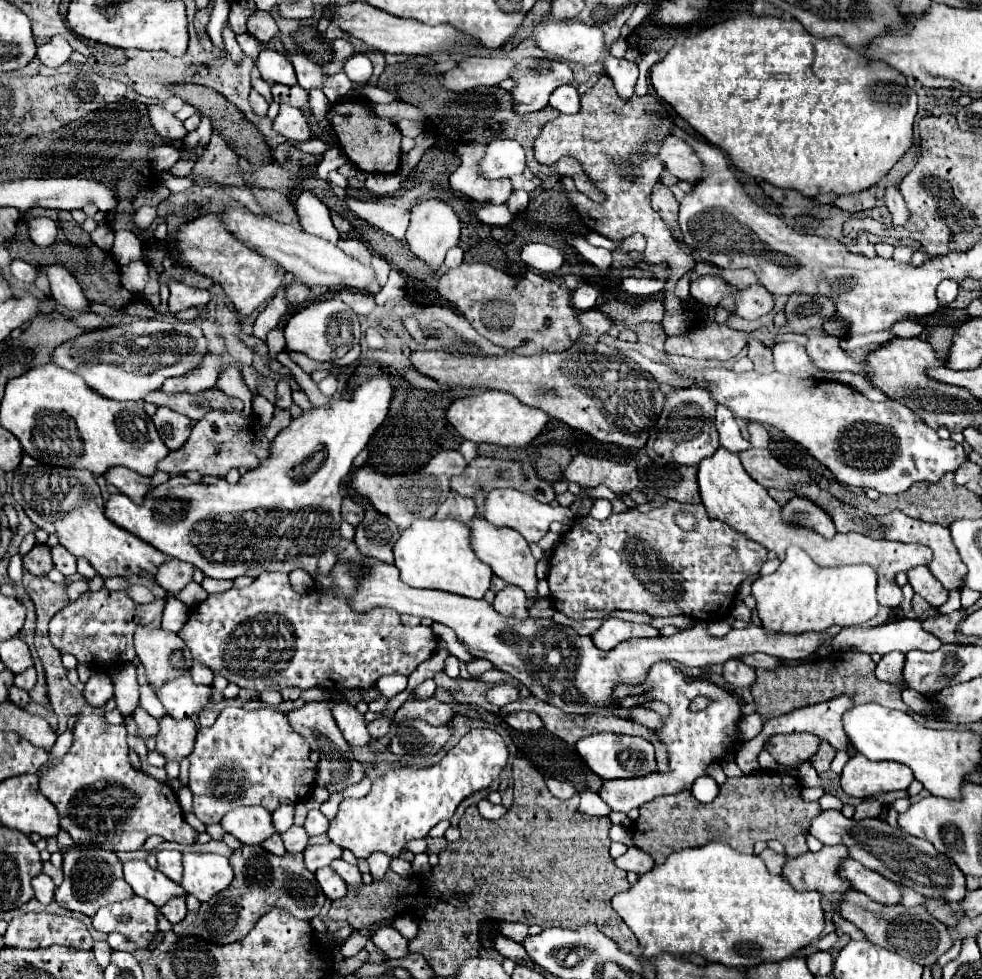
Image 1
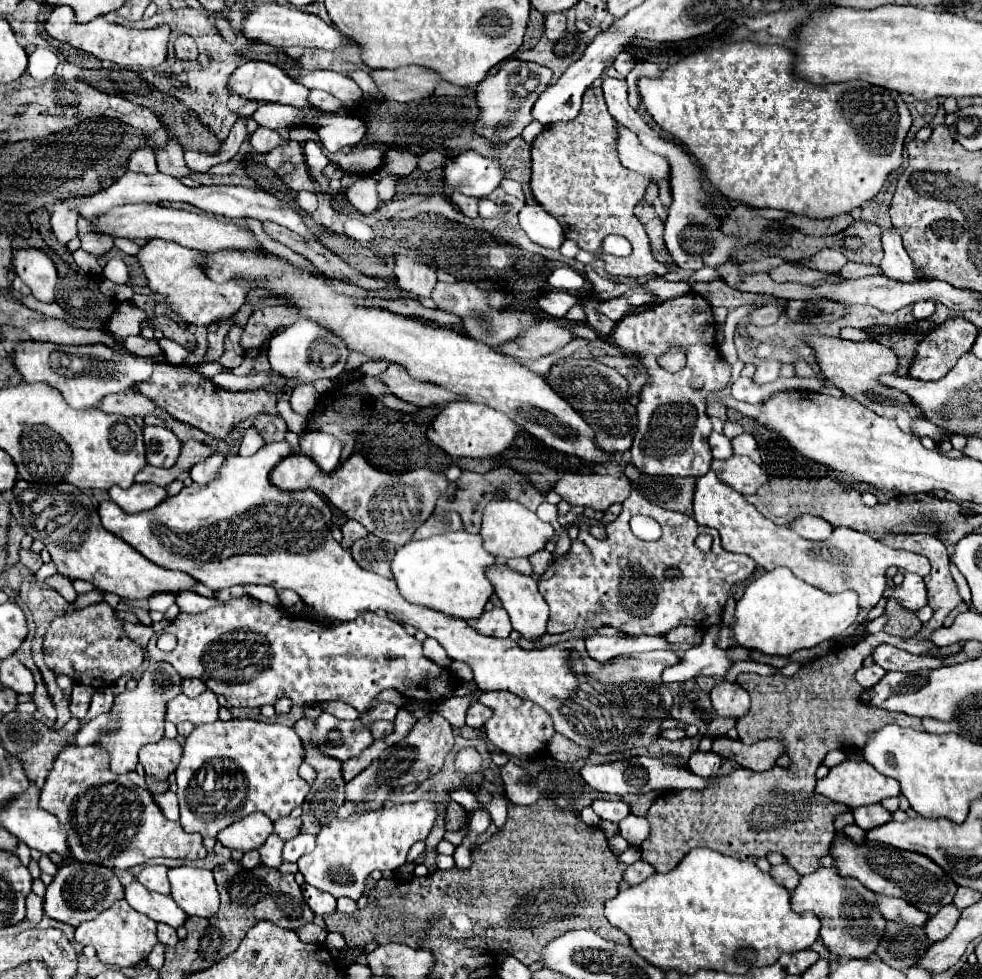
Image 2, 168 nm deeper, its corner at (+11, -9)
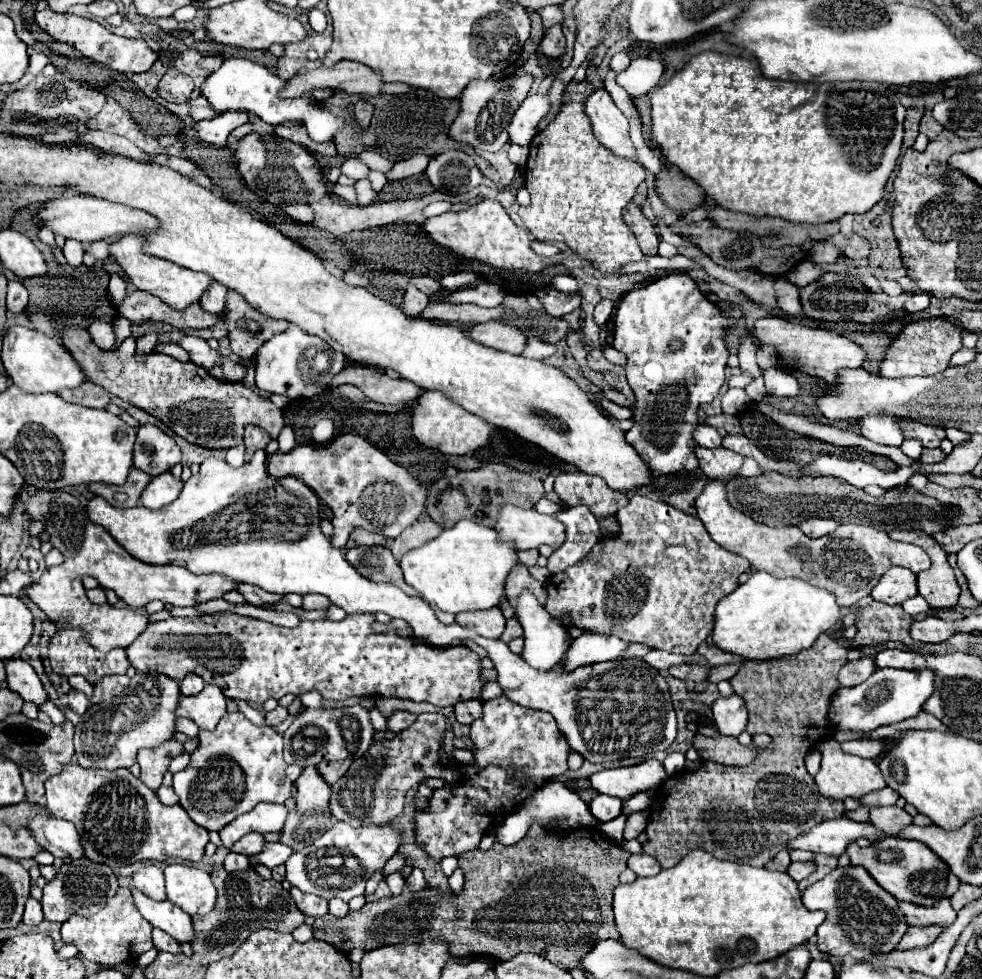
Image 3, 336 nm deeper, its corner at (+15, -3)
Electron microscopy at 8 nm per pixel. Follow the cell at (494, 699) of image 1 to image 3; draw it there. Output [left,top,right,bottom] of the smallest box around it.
[454,701,482,725]

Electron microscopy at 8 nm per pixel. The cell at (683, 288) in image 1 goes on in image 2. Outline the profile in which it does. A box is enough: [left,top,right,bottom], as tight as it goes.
[597,297,636,322]

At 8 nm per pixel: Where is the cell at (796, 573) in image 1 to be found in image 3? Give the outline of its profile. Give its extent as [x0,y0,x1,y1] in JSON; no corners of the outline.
[712,571,842,661]

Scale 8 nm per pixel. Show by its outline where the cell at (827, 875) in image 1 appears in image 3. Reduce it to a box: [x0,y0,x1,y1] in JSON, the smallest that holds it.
[802,867,908,961]

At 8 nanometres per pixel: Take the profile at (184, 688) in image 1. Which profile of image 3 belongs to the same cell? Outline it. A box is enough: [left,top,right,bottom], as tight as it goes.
[176,685,226,731]

